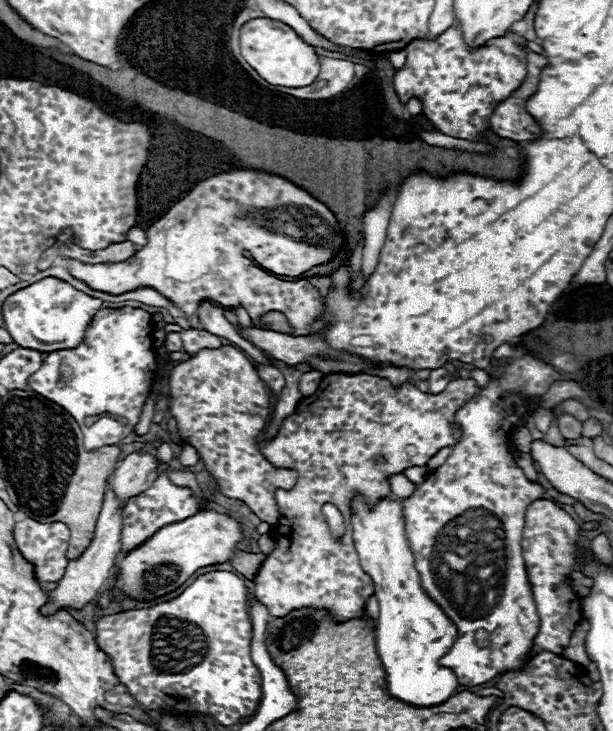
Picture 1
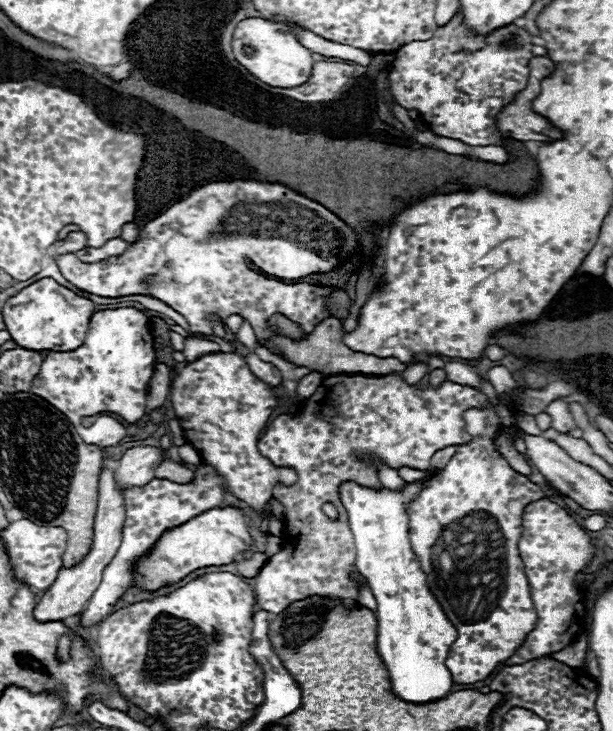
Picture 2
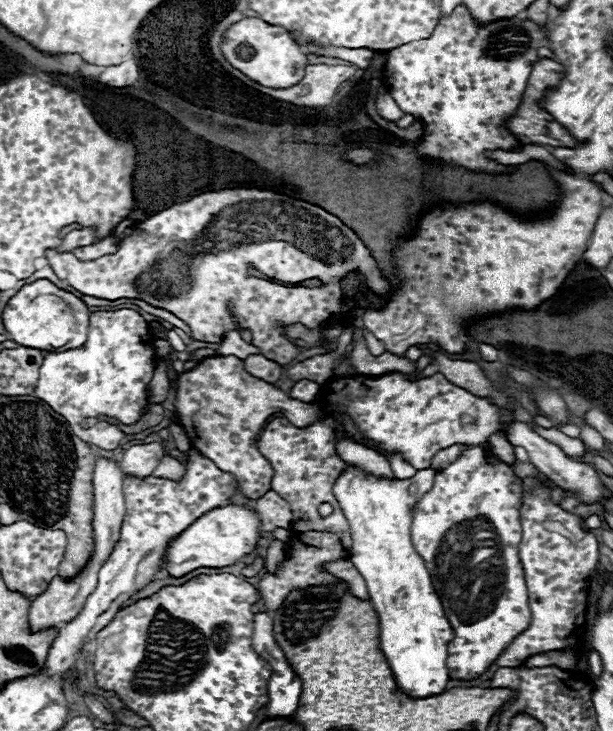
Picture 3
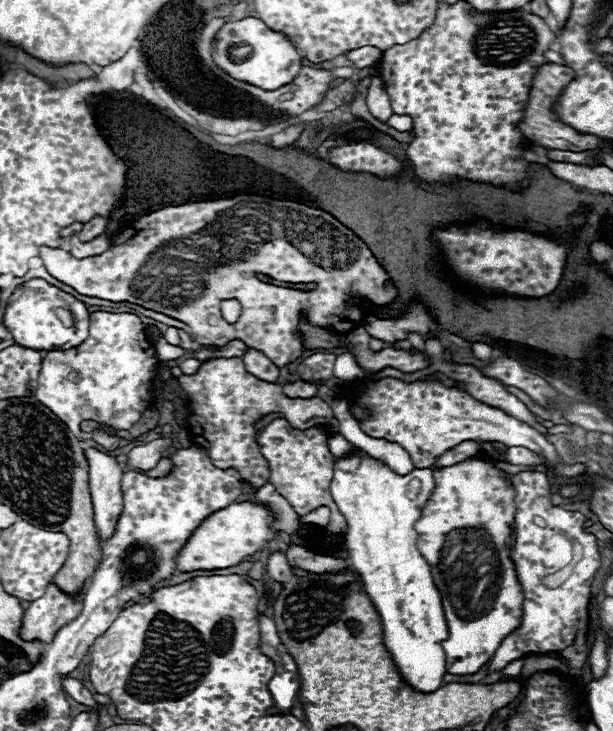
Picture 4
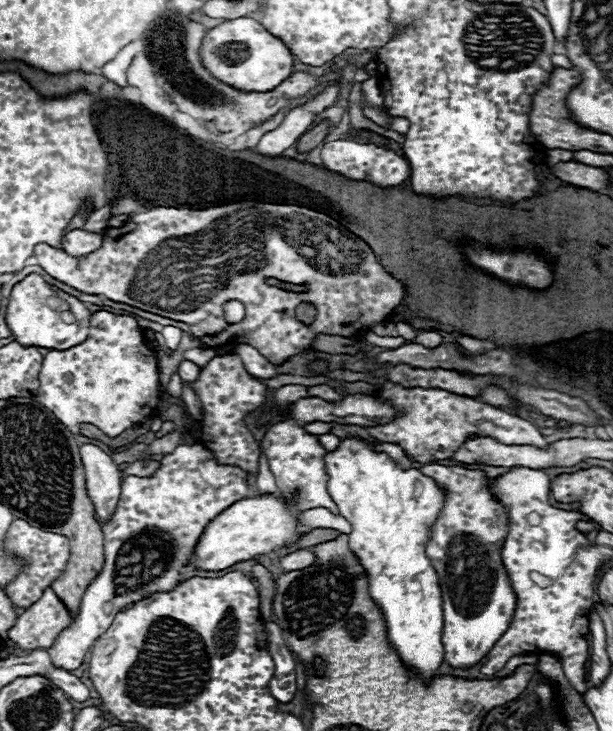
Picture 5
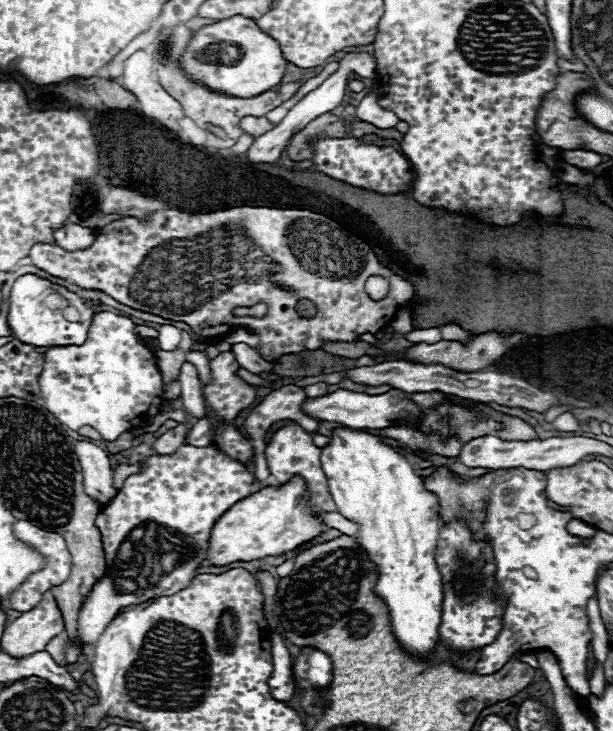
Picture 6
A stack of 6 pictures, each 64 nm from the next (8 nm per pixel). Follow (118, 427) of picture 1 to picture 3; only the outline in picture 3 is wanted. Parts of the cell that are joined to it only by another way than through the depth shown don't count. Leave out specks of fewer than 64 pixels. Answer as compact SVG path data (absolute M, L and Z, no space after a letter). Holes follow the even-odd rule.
M114 310L114 312L94 312L90 316L88 340L82 348L66 352L50 352L42 366L40 378L34 394L44 400L54 412L64 416L64 420L76 430L74 434L104 450L114 450L120 446L124 434L110 422L102 420L92 428L80 428L84 418L114 418L120 424L134 424L140 420L148 402L148 384L154 376L156 352L148 334L146 320L136 310Z

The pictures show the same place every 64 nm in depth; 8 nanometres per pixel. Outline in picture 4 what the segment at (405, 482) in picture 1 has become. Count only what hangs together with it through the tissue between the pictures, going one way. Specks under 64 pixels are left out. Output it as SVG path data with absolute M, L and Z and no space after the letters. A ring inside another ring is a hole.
M330 434L328 436L328 448L330 448L330 452L334 456L344 456L346 452L350 452L352 444L344 436L340 436L340 434Z

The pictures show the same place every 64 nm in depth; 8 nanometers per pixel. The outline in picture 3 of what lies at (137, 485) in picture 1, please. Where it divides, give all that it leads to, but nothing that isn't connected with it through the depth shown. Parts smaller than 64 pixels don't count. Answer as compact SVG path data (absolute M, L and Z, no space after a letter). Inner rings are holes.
M160 442L138 444L124 452L124 458L118 462L118 466L122 468L124 474L134 474L134 476L146 478L158 466L162 456L166 456L166 452L162 452Z

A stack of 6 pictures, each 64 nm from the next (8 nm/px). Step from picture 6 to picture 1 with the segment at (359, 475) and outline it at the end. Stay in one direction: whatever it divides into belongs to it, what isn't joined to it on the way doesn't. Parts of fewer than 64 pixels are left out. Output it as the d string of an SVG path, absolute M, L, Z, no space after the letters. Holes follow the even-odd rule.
M354 496L350 506L350 526L360 566L372 578L374 596L380 606L380 616L376 620L376 648L386 670L388 692L412 706L436 706L448 700L458 688L456 674L438 664L438 660L452 648L456 628L420 584L420 572L414 566L414 554L406 538L402 500L386 496L374 508L368 508L362 496Z

